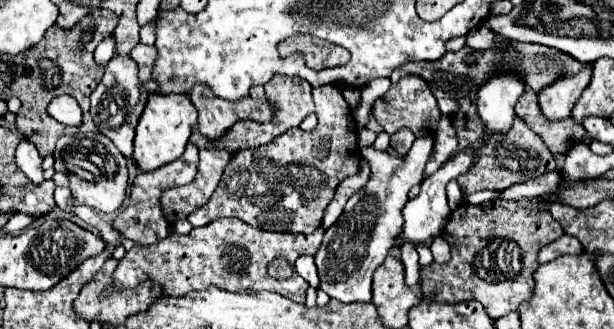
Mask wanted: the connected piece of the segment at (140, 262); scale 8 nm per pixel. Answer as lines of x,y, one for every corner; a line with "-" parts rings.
225,217
215,219
209,225
197,227
187,235
171,231
165,239
153,245
133,245
129,253
119,261
115,271
117,287
135,287
145,279
153,279
163,287
165,295
179,297
181,293
203,291
205,287
221,287
227,291
273,291
295,303
305,303
305,291
309,283
301,279
295,271
289,279
279,281
267,273
267,267
273,259
285,257
289,265
295,263
301,255
315,255
319,251
325,229
319,227
309,235
293,233
271,233
251,225
245,225
241,219

